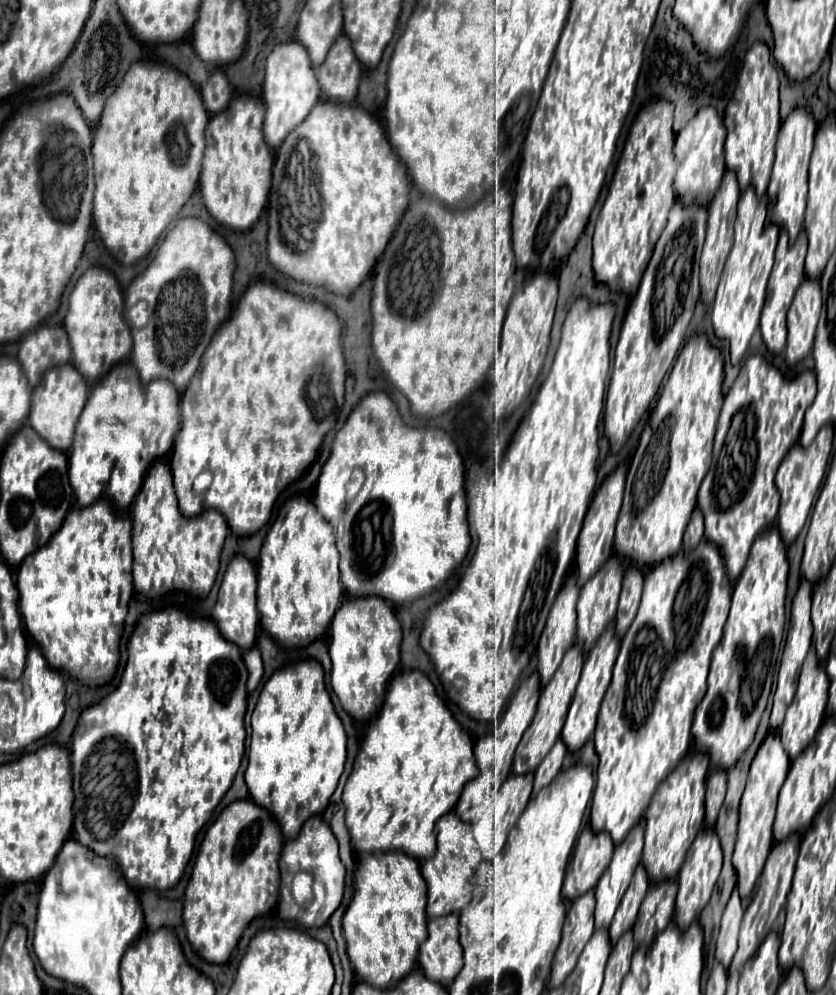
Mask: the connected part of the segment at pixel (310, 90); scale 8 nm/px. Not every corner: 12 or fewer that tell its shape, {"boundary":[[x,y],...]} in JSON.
{"boundary":[[297,40],[265,64],[265,140],[277,150],[319,102]]}

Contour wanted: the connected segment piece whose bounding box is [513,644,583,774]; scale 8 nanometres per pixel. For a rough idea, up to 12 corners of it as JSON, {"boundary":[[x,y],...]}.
{"boundary":[[575,644],[539,696],[513,774],[535,772],[559,740],[583,650]]}

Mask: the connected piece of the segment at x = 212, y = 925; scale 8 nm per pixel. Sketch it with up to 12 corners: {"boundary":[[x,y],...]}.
{"boundary":[[251,800],[207,828],[191,948],[225,964],[279,902],[279,826]]}

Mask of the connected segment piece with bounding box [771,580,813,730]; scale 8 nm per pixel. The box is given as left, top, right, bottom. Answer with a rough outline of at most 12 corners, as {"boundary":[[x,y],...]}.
{"boundary":[[811,584],[793,600],[773,698],[771,728],[783,724],[811,648]]}

